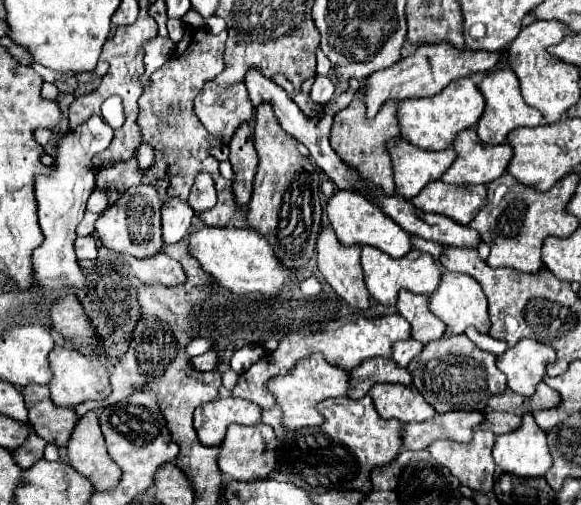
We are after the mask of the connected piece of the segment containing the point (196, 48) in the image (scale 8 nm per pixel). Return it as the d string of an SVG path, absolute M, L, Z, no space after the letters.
M186 26L184 36L178 40L172 56L168 62L158 68L148 80L148 88L144 90L142 98L138 100L140 116L138 116L138 128L142 142L150 144L154 148L154 162L150 168L142 170L138 166L136 156L132 156L126 162L118 162L112 166L106 166L98 170L96 186L98 188L112 188L112 194L108 194L108 206L116 204L116 200L136 184L150 184L158 190L158 196L162 202L168 202L170 198L188 200L188 192L194 184L194 178L198 172L210 172L210 176L216 182L218 190L218 202L214 208L198 212L196 216L208 224L208 226L226 226L232 216L236 214L234 194L232 194L232 182L222 178L218 172L218 160L208 154L208 146L220 144L220 140L214 140L214 136L208 136L206 128L194 114L194 98L202 90L202 86L208 80L214 80L224 70L224 42L228 32L210 34L206 26Z

